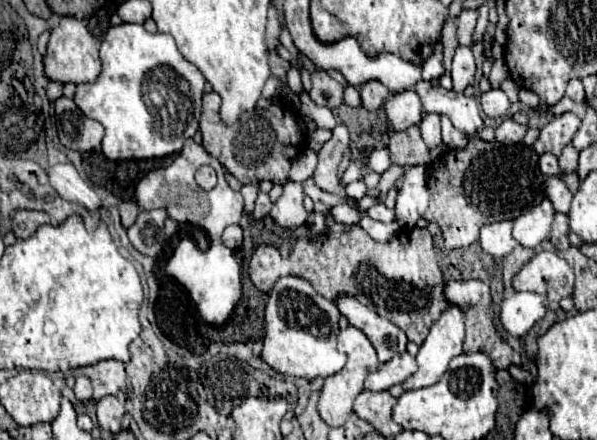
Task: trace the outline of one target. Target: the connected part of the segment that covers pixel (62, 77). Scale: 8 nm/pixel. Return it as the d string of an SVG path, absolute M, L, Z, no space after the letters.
M63 16L59 26L51 30L51 38L47 44L47 54L45 54L45 76L49 80L57 80L61 84L93 82L101 72L99 46L99 39L87 30L87 26L81 20Z

